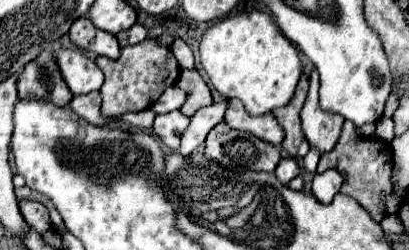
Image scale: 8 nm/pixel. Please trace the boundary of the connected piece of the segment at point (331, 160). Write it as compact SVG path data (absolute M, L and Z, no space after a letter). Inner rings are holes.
M345 120L343 124L343 134L341 140L337 142L337 146L327 152L325 156L321 156L319 160L319 168L317 172L325 172L327 168L335 168L341 172L341 176L345 178L343 182L343 194L355 198L365 210L369 210L369 214L381 222L383 220L383 204L381 204L381 194L393 190L391 188L391 170L393 170L393 160L391 160L391 146L383 140L377 138L363 138L361 134L357 134L357 128L353 122Z

